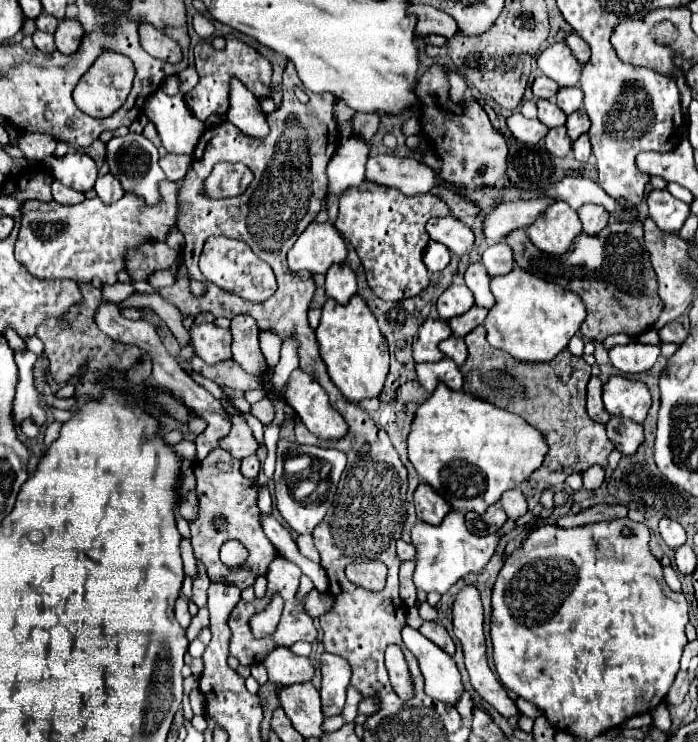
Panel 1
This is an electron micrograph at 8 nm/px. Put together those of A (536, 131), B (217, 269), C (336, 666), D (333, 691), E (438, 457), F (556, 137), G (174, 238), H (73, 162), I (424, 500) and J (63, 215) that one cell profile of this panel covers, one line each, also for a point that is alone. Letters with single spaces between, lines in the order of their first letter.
A
B
C D
E
F
G
H
I
J

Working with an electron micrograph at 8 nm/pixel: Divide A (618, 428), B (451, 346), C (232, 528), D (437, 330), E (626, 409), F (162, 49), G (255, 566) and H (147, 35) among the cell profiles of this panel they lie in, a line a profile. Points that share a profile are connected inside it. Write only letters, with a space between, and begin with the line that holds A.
A
B
C G
D
E
F H

